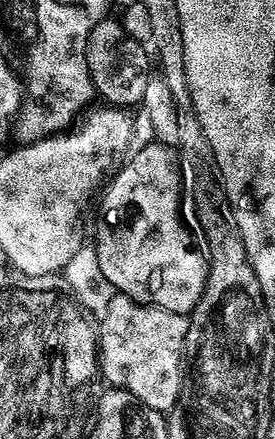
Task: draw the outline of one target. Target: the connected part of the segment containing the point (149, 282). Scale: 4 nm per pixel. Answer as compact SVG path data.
M150 140L134 163L123 170L122 176L102 202L102 227L98 230L96 247L100 268L111 280L117 293L126 294L132 301L141 302L144 306L159 306L161 310L177 314L189 315L196 308L206 287L210 260L206 234L197 216L194 195L188 192L184 166L175 147Z

